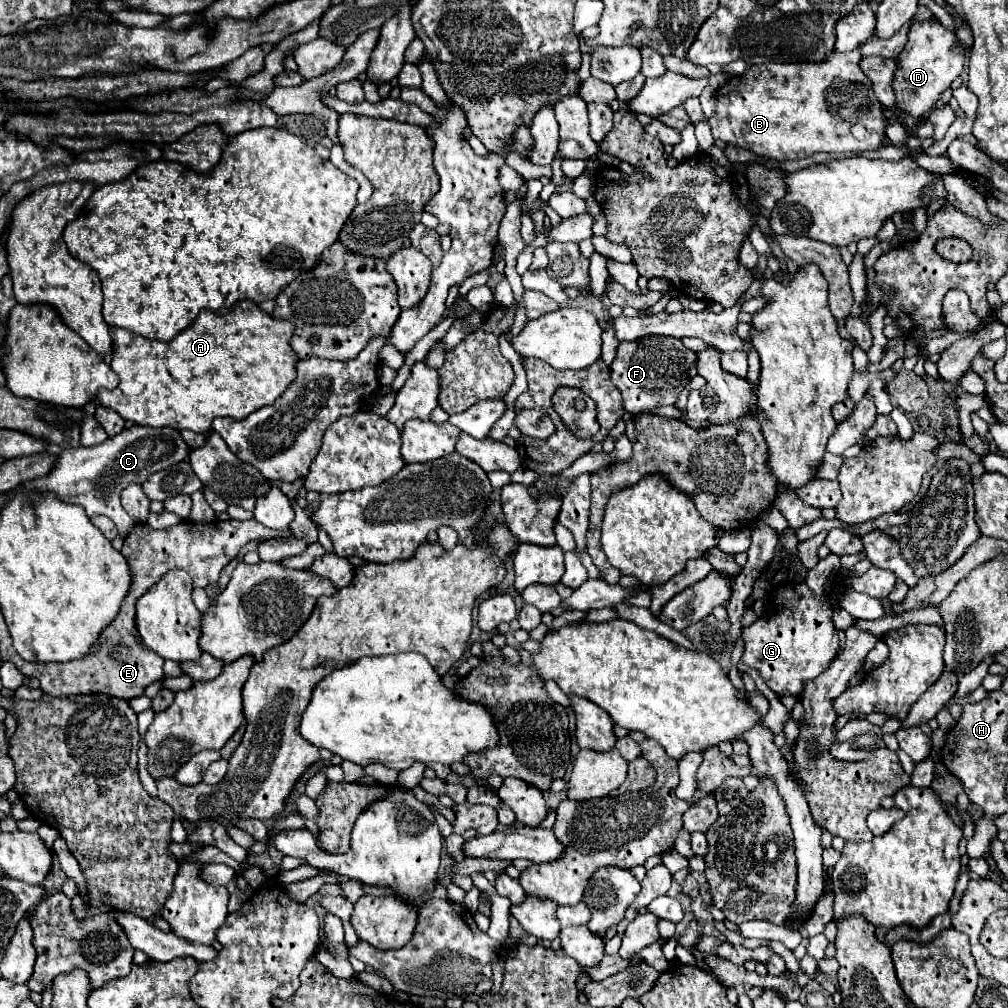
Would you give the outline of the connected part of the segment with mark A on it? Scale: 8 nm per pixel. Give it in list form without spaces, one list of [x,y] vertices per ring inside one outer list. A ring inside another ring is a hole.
[[[252,300],[238,302],[226,316],[202,312],[186,332],[178,334],[170,342],[148,340],[128,330],[114,328],[114,352],[110,366],[120,376],[120,384],[114,390],[100,390],[96,400],[100,404],[104,402],[106,408],[116,410],[124,420],[132,420],[142,426],[170,426],[176,430],[208,434],[216,418],[230,416],[234,420],[242,420],[258,408],[274,404],[290,382],[294,382],[298,356],[294,356],[294,350],[290,348],[290,336],[294,336],[290,320],[274,320],[272,314],[264,312]]]

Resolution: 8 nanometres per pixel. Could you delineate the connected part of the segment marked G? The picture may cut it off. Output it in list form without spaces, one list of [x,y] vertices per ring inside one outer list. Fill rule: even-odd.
[[[776,586],[772,596],[782,596],[778,612],[758,618],[742,632],[744,656],[742,664],[756,668],[768,688],[778,696],[800,696],[806,682],[820,676],[838,654],[838,636],[832,624],[832,602],[818,602],[808,586]]]

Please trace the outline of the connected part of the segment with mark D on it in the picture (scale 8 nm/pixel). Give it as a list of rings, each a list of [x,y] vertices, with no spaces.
[[[938,20],[934,22],[916,22],[908,32],[908,44],[896,58],[898,68],[894,72],[894,96],[898,116],[922,118],[926,116],[934,104],[940,100],[940,94],[950,88],[954,78],[958,78],[964,70],[964,46],[956,40],[956,34],[946,30]]]

